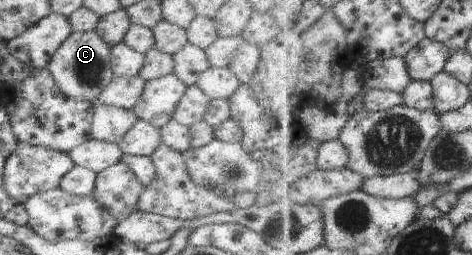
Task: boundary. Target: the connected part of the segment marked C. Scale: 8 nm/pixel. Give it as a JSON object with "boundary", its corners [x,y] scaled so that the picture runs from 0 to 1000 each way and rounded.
{"boundary":[[[201,118],[189,129],[150,125],[114,200],[97,267],[142,380],[203,404],[210,365],[242,302],[235,271],[235,180],[227,176]]]}

